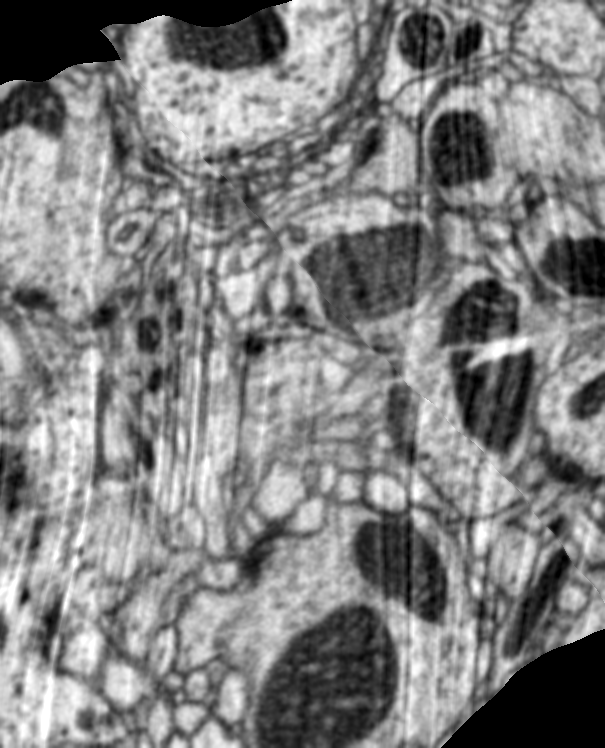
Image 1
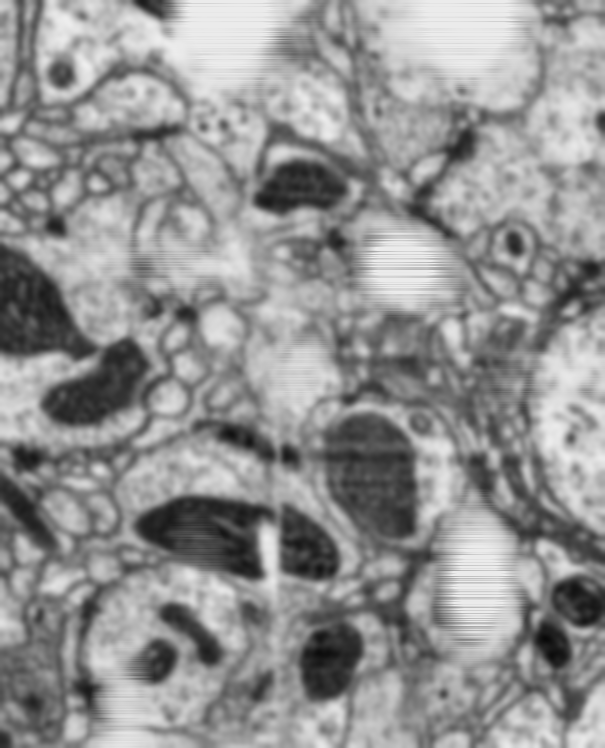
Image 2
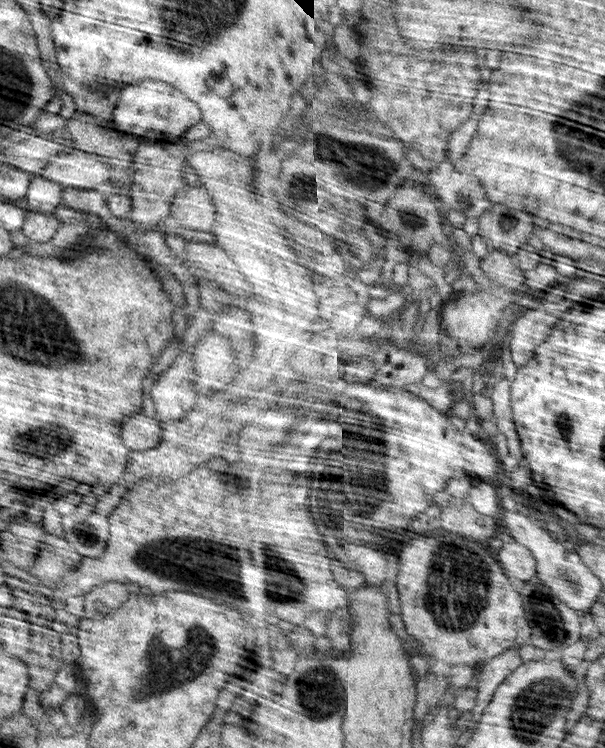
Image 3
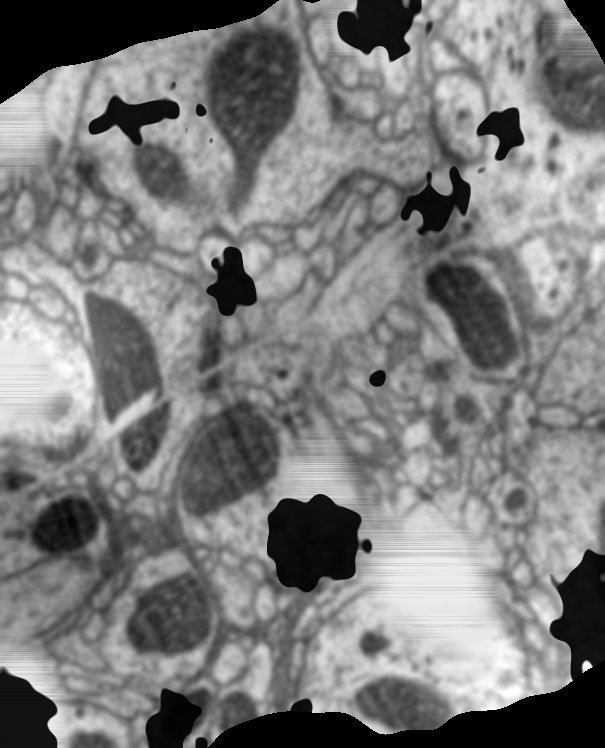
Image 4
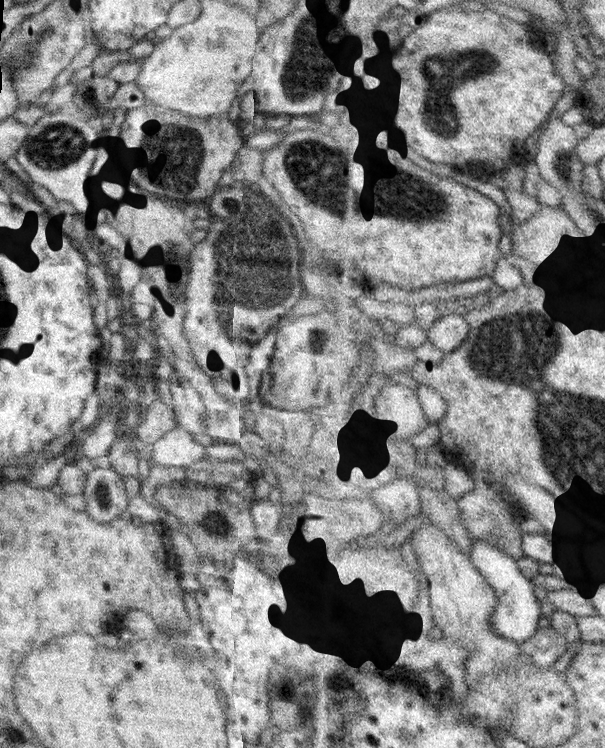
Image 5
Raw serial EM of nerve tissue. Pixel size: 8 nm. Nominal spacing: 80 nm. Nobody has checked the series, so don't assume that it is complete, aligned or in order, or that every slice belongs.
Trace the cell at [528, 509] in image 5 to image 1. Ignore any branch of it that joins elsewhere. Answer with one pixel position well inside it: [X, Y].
[230, 707]

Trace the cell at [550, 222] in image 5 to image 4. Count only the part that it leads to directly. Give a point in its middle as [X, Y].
[58, 236]

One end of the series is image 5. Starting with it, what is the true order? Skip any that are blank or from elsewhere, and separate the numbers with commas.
5, 1, 2, 4, 3

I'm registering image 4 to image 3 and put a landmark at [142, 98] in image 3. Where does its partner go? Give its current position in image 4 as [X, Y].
[465, 90]

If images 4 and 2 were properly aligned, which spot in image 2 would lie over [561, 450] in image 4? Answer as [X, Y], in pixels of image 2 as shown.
[471, 183]

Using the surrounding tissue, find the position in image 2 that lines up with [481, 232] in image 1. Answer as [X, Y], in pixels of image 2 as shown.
[388, 581]

